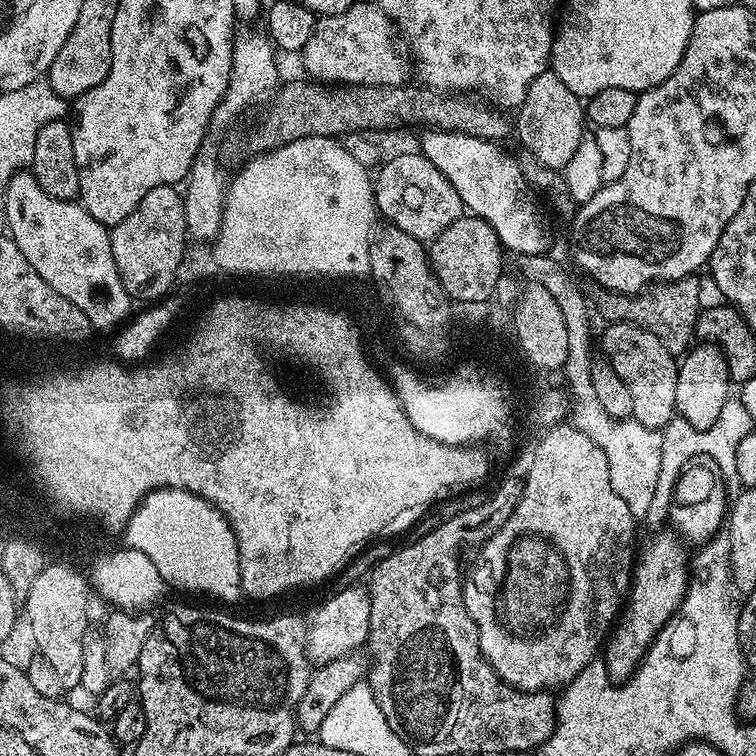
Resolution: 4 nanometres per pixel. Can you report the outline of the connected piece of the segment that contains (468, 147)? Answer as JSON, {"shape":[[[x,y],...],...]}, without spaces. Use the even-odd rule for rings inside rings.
{"shape":[[[428,130],[418,145],[419,151],[458,190],[465,209],[471,215],[482,218],[498,234],[500,247],[517,257],[543,256],[548,248],[548,224],[540,213],[537,193],[522,174],[520,161],[514,155],[503,152],[495,140],[474,138],[470,134],[457,132],[438,132]]]}

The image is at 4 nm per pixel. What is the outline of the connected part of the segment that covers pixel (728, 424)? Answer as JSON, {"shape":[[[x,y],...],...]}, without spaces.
{"shape":[[[740,398],[728,399],[722,406],[722,414],[718,414],[714,426],[706,430],[698,430],[690,426],[690,422],[686,422],[679,414],[673,416],[672,421],[662,430],[662,467],[658,469],[658,486],[650,502],[650,510],[646,517],[647,523],[660,524],[663,520],[665,523],[669,519],[672,492],[676,489],[678,478],[684,469],[697,458],[707,458],[711,461],[725,481],[735,481],[734,450],[738,450],[738,442],[742,442],[742,438],[746,438],[746,434],[753,431],[753,428],[754,423]]]}

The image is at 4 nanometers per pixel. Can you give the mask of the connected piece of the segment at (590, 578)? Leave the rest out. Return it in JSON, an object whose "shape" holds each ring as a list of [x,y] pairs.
{"shape":[[[553,426],[543,433],[544,437],[536,448],[536,461],[529,466],[528,477],[523,477],[524,489],[520,495],[520,501],[516,503],[506,522],[502,522],[500,529],[479,545],[477,552],[480,553],[473,558],[472,569],[469,572],[467,569],[462,576],[464,605],[470,618],[474,618],[481,654],[502,680],[512,688],[520,688],[524,692],[563,689],[564,685],[569,684],[591,660],[597,659],[606,637],[617,623],[628,599],[628,589],[632,586],[634,557],[638,552],[638,544],[636,548],[638,522],[630,514],[630,506],[626,506],[626,502],[622,502],[622,497],[614,494],[614,486],[610,486],[610,466],[606,466],[606,454],[602,454],[600,447],[590,442],[590,438],[582,434],[582,430],[574,426],[564,427]]]}

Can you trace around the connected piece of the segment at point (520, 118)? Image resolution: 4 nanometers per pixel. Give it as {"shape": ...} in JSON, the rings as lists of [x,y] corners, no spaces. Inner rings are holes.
{"shape":[[[550,70],[538,74],[538,78],[534,78],[534,82],[530,82],[530,90],[526,90],[526,98],[514,116],[514,132],[515,135],[520,135],[520,140],[524,143],[523,151],[527,155],[533,156],[540,164],[557,170],[563,170],[566,162],[570,162],[570,158],[574,158],[574,150],[578,150],[578,142],[582,142],[586,138],[584,128],[586,129],[585,101],[576,96],[574,90],[570,90],[570,86],[566,86],[566,82],[562,82],[562,78],[558,78],[558,74],[554,74]]]}

